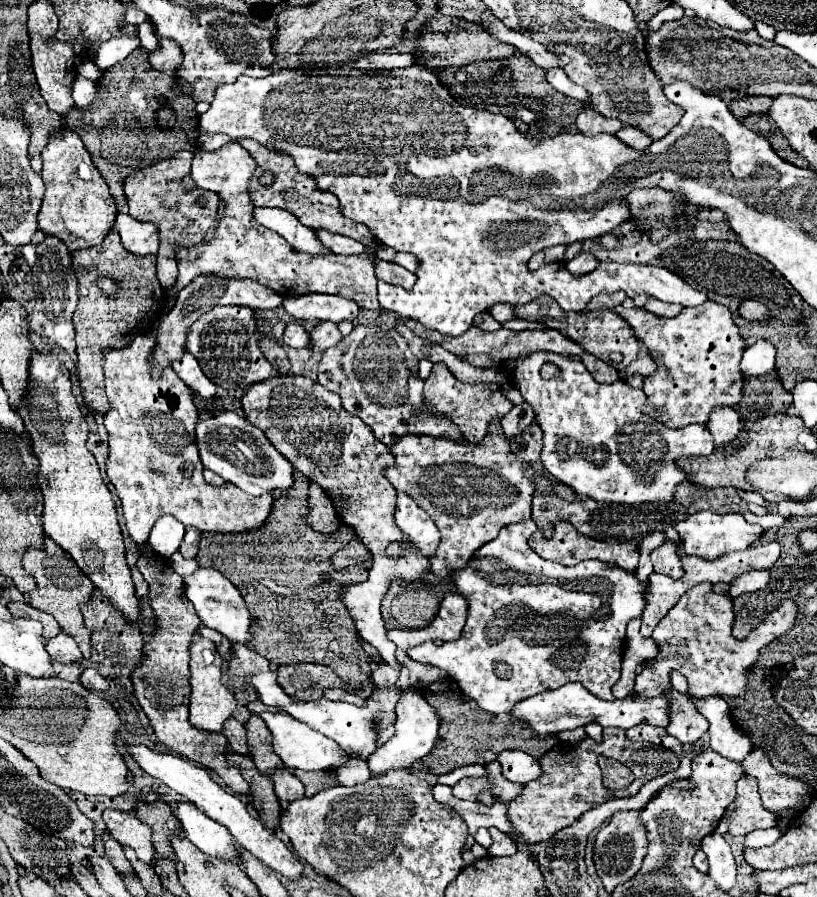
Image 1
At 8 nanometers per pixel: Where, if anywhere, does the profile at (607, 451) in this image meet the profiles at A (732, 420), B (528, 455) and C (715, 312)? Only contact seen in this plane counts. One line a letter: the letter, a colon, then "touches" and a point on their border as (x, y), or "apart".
A: touches (710, 434)
B: touches (542, 438)
C: touches (661, 420)

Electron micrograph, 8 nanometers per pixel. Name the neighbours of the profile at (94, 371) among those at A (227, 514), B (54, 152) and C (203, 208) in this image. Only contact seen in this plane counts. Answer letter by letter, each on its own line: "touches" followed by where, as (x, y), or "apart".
A: touches (103, 368)
B: touches (94, 245)
C: touches (156, 272)

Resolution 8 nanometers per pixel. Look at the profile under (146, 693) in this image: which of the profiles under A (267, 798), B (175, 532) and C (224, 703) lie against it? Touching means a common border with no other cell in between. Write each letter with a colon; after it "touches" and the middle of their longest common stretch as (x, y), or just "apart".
A: touches (239, 771)
B: touches (161, 555)
C: touches (200, 729)

